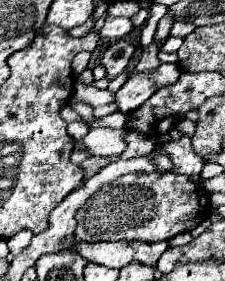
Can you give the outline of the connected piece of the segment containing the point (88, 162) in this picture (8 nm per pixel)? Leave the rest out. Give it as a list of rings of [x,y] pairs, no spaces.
[[[91,156],[81,163],[81,167],[84,171],[84,179],[78,186],[83,186],[85,181],[97,174],[102,168],[107,166],[109,161],[105,157]]]

